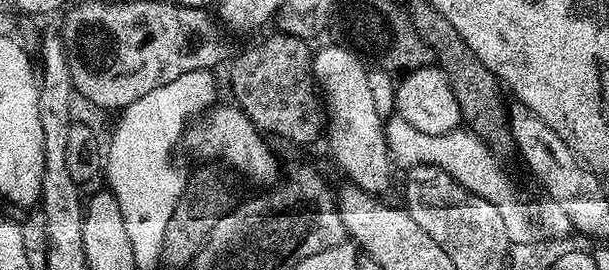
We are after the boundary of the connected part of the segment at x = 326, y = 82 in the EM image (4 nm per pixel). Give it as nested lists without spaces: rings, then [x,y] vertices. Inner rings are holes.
[[[337,42],[319,50],[317,48],[312,55],[312,74],[321,89],[325,105],[325,132],[329,136],[329,150],[342,170],[349,174],[352,185],[377,196],[389,186],[391,161],[383,132],[385,124],[382,116],[379,116],[373,86],[363,65],[364,61],[354,51]]]

